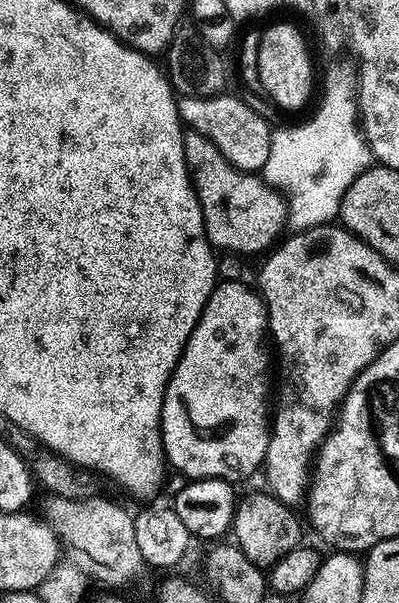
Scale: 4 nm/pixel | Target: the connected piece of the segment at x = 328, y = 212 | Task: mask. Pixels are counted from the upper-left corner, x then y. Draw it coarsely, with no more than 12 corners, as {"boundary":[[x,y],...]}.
{"boundary":[[336,78],[303,126],[273,129],[262,177],[293,231],[329,225],[372,149]]}

